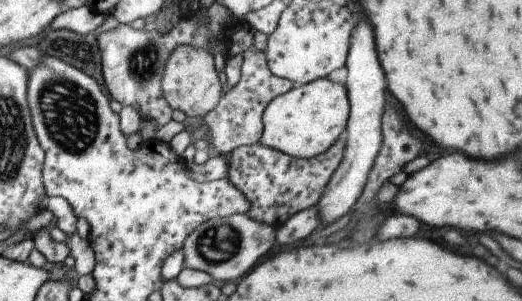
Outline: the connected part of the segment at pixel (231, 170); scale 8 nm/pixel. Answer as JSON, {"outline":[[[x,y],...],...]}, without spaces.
{"outline":[[[340,136],[330,147],[308,159],[293,158],[281,151],[256,142],[238,146],[229,153],[226,179],[249,200],[244,214],[258,223],[272,226],[282,225],[291,215],[314,207],[320,199],[325,185],[334,170],[343,160],[345,137]]]}

